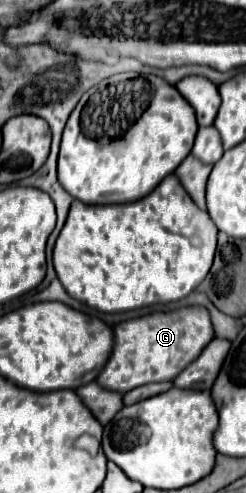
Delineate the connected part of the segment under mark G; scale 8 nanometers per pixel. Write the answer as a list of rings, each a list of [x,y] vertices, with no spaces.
[[[201,306],[175,312],[155,312],[113,326],[113,350],[95,382],[113,392],[129,392],[149,382],[173,380],[213,340],[209,312]]]

